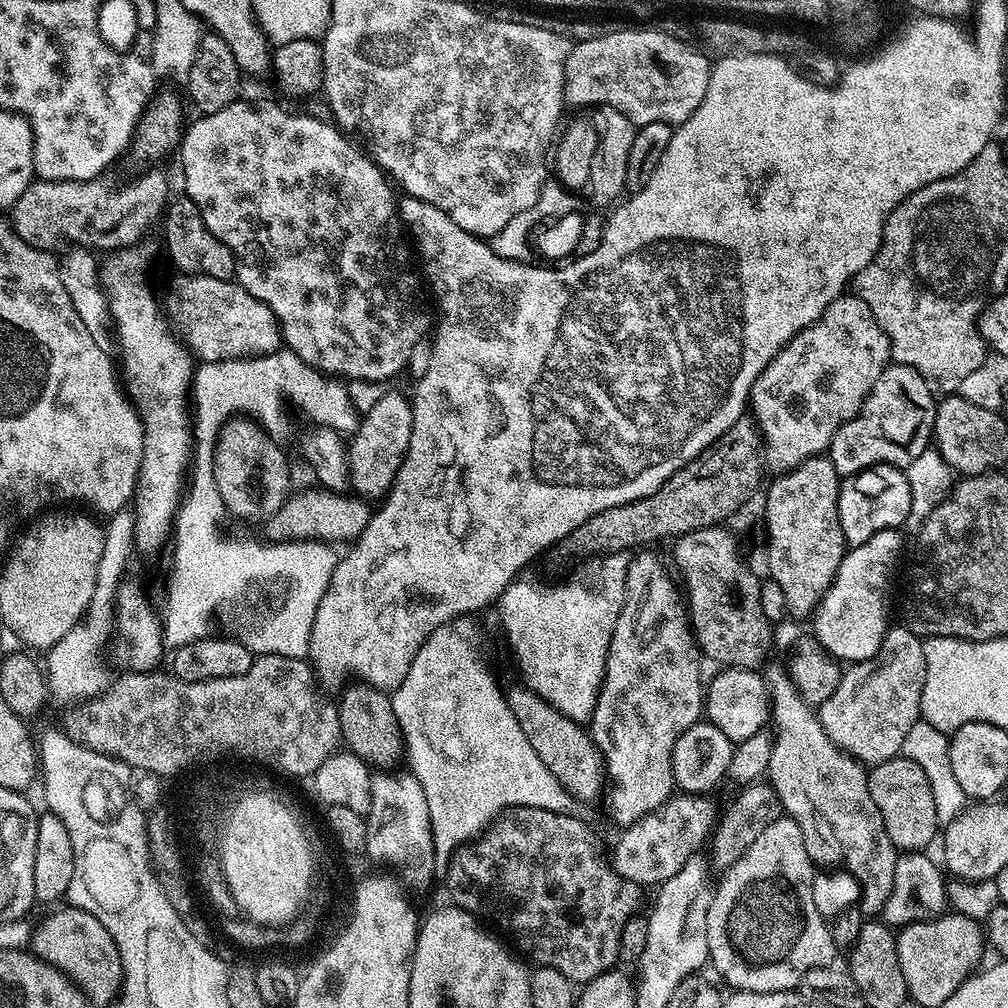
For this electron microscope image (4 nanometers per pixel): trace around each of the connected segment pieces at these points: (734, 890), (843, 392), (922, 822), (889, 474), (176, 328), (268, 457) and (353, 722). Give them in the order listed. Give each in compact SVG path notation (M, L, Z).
M787 818L770 822L770 826L766 826L766 830L762 830L762 834L758 834L754 846L750 846L750 850L746 850L746 854L742 854L742 858L738 858L738 862L734 862L734 866L730 866L728 871L719 877L712 893L710 910L706 910L706 942L708 943L708 959L711 967L716 967L717 974L729 984L729 989L737 992L787 992L795 989L810 970L814 970L818 966L832 964L835 961L838 949L832 939L829 921L824 919L817 907L814 906L813 877L814 865L806 854L806 842L802 838L802 830L794 821Z
M854 294L839 296L810 326L806 326L762 370L754 382L750 412L764 438L764 463L772 474L788 472L810 458L827 453L834 434L860 412L878 374L890 363L892 348L870 306Z
M903 754L875 765L868 773L870 798L882 814L886 834L898 850L918 852L927 849L928 843L938 836L938 814L934 810L934 793L930 790L930 781L926 770L918 762L910 762Z
M878 464L870 468L861 468L855 475L848 474L841 479L838 518L845 545L855 546L874 538L874 534L882 530L907 525L909 515L910 482L903 467Z
M176 274L168 284L168 293L162 296L162 311L181 345L204 362L265 356L282 344L276 316L232 280Z
M236 418L224 425L214 450L214 482L218 482L218 494L222 494L229 517L267 522L284 505L290 495L290 460L280 448L283 447L255 422Z
M352 682L339 693L338 709L341 722L343 743L365 762L376 766L392 766L396 759L401 759L405 751L404 737L394 718L391 695L385 689L376 688L372 684Z

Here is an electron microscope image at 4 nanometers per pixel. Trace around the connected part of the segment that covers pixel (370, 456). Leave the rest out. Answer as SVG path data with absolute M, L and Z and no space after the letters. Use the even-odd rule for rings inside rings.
M400 392L380 394L370 410L363 413L358 427L351 437L352 445L346 448L348 459L348 478L355 495L376 502L387 497L388 491L396 480L398 470L410 446L412 429L412 402Z

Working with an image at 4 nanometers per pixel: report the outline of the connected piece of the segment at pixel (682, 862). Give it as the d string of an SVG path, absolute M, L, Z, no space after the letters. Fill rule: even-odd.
M676 794L671 800L666 801L661 808L654 810L650 814L646 814L638 822L627 825L623 829L624 832L616 840L616 845L610 848L610 863L612 869L622 878L626 878L639 884L647 886L659 886L665 880L674 878L674 874L678 874L678 870L682 870L682 866L686 866L686 862L691 856L697 855L701 851L700 847L705 847L706 841L711 837L718 823L718 808L700 794Z

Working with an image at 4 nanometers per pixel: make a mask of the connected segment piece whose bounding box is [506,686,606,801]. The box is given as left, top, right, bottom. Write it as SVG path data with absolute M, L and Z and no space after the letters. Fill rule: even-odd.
M519 687L507 689L508 705L514 718L518 718L518 726L522 726L522 734L526 734L526 742L534 746L534 754L546 762L550 774L554 774L577 801L596 800L599 796L601 799L606 788L606 769L589 729L547 704L534 690Z

